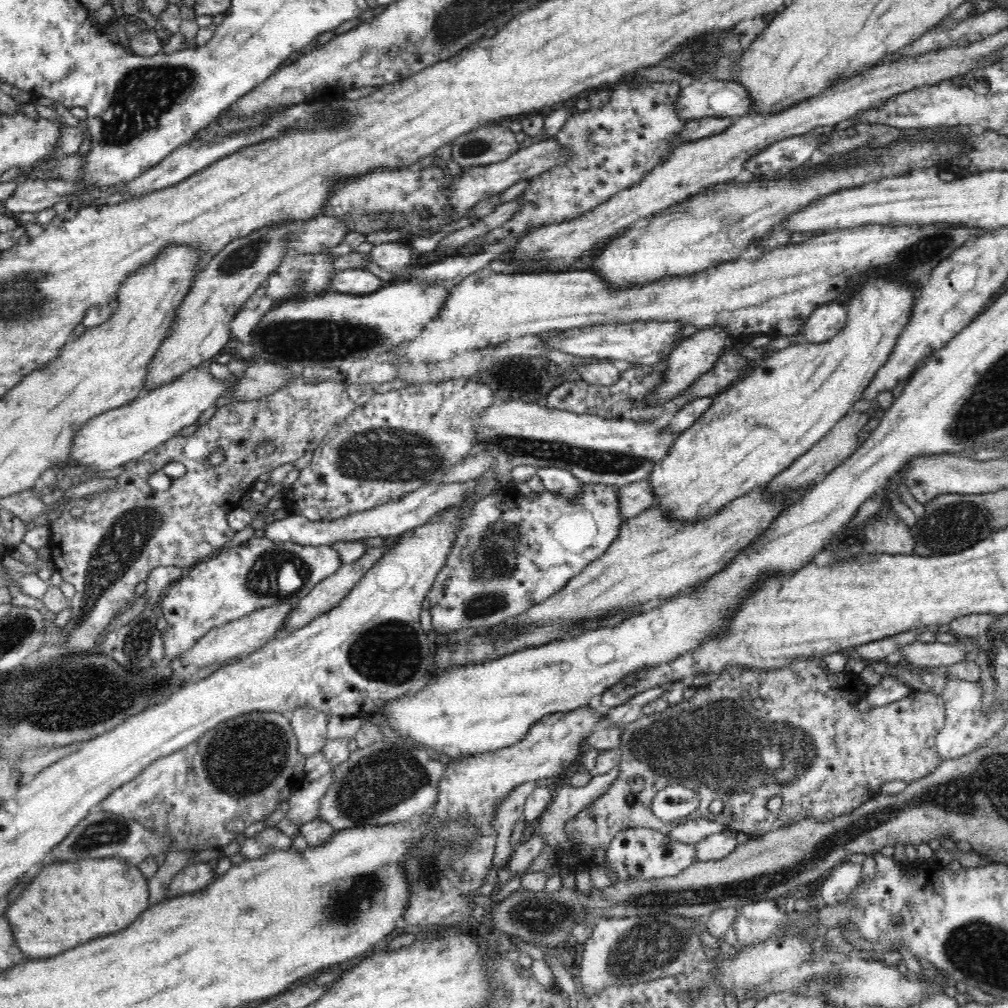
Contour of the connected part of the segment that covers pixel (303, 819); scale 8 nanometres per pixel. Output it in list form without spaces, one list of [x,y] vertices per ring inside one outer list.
[[[330,770],[322,778],[305,781],[296,790],[293,790],[287,800],[289,808],[285,815],[286,820],[301,826],[318,817],[321,798],[326,794],[332,781],[333,776]]]

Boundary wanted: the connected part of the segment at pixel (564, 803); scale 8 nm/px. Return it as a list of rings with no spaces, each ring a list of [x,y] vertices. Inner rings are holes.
[[[617,765],[610,772],[595,774],[585,786],[566,785],[556,791],[556,796],[533,826],[535,833],[532,835],[544,837],[546,844],[555,848],[557,852],[568,851],[572,846],[570,839],[566,837],[564,824],[602,796],[611,787],[619,772]]]

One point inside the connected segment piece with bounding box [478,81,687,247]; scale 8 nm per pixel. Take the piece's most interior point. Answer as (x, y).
(613, 147)

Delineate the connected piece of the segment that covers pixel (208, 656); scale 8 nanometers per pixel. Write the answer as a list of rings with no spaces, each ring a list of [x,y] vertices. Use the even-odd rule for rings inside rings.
[[[275,604],[274,606],[256,610],[248,616],[238,618],[233,622],[228,622],[222,627],[212,628],[207,632],[206,636],[202,636],[202,639],[198,640],[194,648],[186,650],[179,659],[172,660],[169,663],[170,667],[174,666],[183,669],[204,668],[204,666],[216,664],[216,662],[226,662],[238,657],[242,658],[260,648],[264,648],[272,640],[290,634],[284,629],[284,624],[286,624],[292,608],[294,608],[292,604]]]

